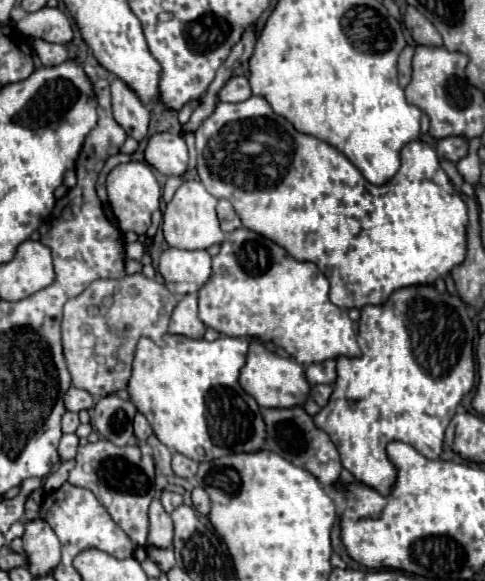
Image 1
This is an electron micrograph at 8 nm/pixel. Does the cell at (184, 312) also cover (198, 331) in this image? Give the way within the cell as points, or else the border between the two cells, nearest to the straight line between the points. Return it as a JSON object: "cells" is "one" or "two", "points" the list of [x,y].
{"cells":"one","points":[[196,327]]}

